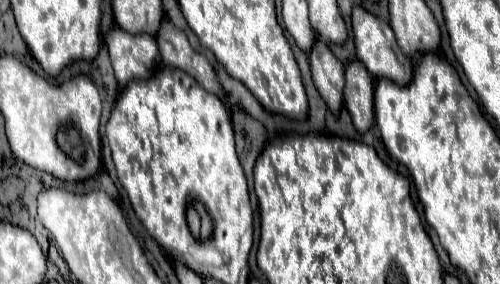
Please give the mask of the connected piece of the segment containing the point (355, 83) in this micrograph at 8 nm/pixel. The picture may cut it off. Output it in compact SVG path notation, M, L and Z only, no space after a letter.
M359 60L345 68L345 106L361 134L373 126L373 78Z

